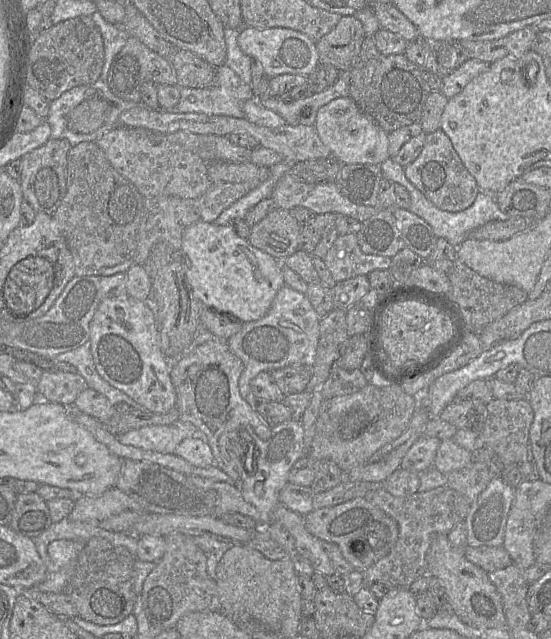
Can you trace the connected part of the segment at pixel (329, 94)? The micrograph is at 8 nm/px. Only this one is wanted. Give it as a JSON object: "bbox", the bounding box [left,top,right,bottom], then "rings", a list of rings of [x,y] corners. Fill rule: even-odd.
{"bbox":[257,71,349,126],"rings":[[[342,71],[332,86],[304,99],[283,101],[276,97],[257,97],[257,100],[264,108],[279,114],[285,125],[314,126],[317,111],[339,97],[349,97],[349,71]]]}

